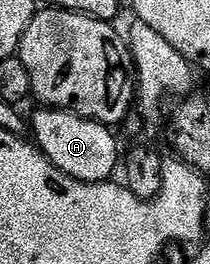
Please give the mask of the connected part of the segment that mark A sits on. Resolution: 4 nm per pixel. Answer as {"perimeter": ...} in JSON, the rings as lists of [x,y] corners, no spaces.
{"perimeter":[[[39,109],[35,116],[30,116],[29,131],[36,147],[42,151],[61,173],[73,177],[82,183],[106,183],[116,174],[121,163],[119,143],[110,126],[92,119],[82,119],[74,111],[66,109]]]}

